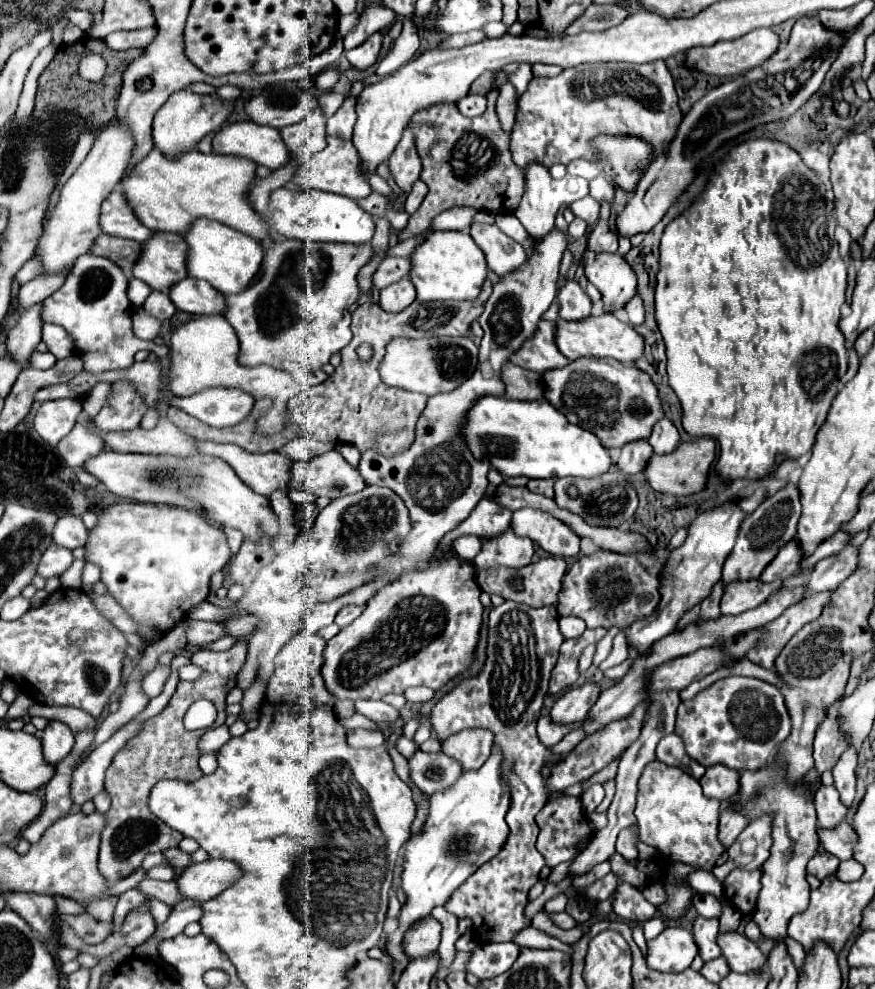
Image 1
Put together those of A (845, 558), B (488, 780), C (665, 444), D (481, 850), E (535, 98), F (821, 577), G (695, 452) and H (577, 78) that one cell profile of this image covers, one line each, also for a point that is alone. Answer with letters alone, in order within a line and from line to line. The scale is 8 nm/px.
A F
B D
C
E H
G

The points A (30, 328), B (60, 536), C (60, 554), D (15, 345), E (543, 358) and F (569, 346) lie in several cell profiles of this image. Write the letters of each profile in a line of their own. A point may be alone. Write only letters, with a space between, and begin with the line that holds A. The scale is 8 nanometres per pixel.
A D
B
C
E
F

